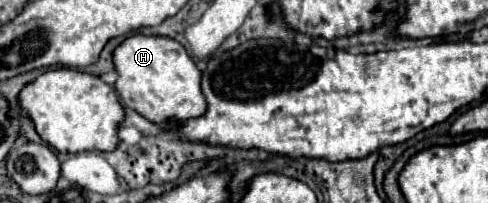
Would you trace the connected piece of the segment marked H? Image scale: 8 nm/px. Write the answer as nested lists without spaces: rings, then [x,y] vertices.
[[[144,34],[128,36],[112,52],[112,62],[118,74],[114,88],[120,96],[120,102],[144,118],[156,124],[166,124],[170,118],[184,122],[206,112],[206,100],[200,90],[202,74],[184,46],[174,38]]]

